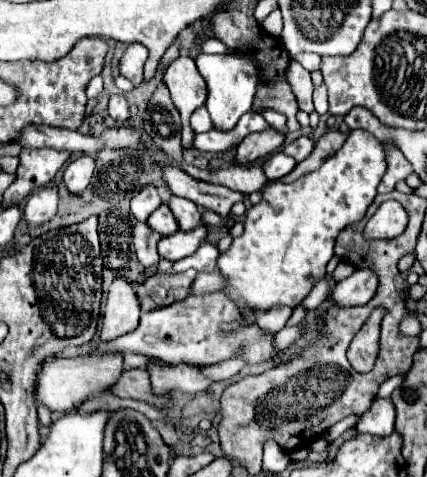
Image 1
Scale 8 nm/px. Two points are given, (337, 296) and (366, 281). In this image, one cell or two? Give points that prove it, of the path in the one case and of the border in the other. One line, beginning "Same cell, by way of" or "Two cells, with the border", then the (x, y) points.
Same cell, by way of (352, 283)

